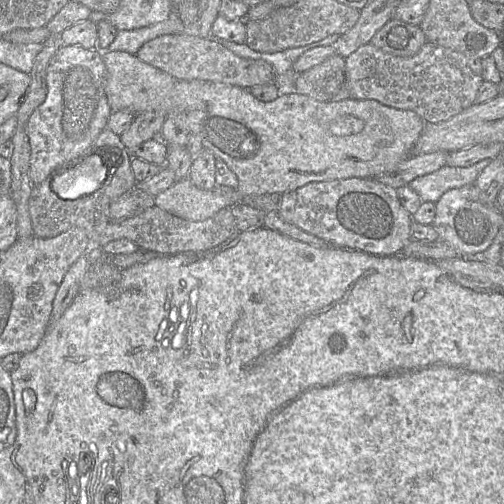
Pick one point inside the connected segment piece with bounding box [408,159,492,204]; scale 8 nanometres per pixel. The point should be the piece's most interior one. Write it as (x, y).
(430, 187)

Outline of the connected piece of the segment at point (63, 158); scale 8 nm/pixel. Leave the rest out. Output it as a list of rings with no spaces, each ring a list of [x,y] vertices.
[[[61,45],[46,73],[47,96],[28,119],[30,178],[33,185],[72,165],[93,151],[93,144],[106,128],[111,108],[105,93],[107,69],[98,49]]]

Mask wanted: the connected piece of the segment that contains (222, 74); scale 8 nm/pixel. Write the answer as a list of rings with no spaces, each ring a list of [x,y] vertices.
[[[185,33],[158,36],[143,44],[136,56],[177,79],[206,80],[241,88],[276,83],[275,70],[265,60],[237,56],[213,40]]]

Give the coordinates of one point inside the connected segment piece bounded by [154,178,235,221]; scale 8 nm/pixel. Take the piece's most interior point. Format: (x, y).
(183, 199)

